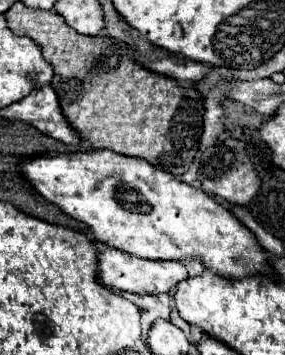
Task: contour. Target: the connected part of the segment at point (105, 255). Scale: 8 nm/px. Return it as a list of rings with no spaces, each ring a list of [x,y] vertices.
[[[107,248],[99,254],[99,280],[115,290],[129,290],[135,294],[161,294],[171,292],[181,280],[187,278],[185,262],[181,260],[147,260],[119,252],[117,248]]]

